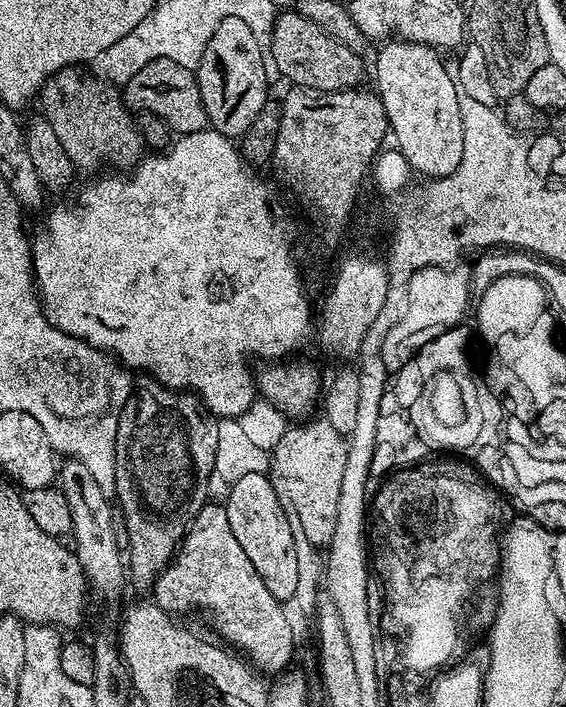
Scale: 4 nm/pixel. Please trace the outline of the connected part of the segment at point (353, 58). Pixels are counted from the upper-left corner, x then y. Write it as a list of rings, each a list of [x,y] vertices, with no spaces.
[[[296,10],[281,11],[272,23],[270,60],[274,68],[276,63],[277,70],[289,80],[289,85],[319,92],[345,92],[363,81],[360,79],[364,76],[364,58]]]

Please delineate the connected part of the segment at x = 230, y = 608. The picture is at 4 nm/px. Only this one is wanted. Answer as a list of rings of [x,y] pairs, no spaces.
[[[223,503],[205,504],[204,509],[192,519],[172,563],[157,575],[156,583],[151,585],[150,592],[151,599],[169,614],[188,612],[191,608],[201,608],[202,611],[208,612],[217,634],[221,636],[219,639],[229,640],[233,649],[241,648],[236,650],[243,653],[257,669],[289,667],[287,664],[292,660],[294,639],[286,622],[282,603],[274,598],[274,594],[270,594],[270,590],[266,590],[266,582],[262,582],[258,570],[254,570],[254,562],[246,558],[246,550],[242,550],[238,538],[234,538],[234,530],[230,530],[228,521],[228,509]]]

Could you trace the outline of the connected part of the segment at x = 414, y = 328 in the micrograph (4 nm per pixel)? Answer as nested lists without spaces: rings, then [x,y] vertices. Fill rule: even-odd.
[[[463,264],[450,267],[436,265],[416,271],[405,292],[404,311],[382,344],[382,362],[390,374],[396,373],[413,357],[414,347],[431,340],[430,333],[455,327],[461,320],[471,297],[471,269]]]

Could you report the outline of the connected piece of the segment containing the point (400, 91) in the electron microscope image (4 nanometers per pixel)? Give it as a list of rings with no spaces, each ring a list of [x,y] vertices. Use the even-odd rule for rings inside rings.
[[[392,38],[383,45],[376,56],[376,85],[374,91],[386,106],[386,118],[391,139],[396,139],[395,147],[403,154],[413,173],[421,172],[424,178],[439,178],[454,174],[458,162],[462,162],[464,145],[464,123],[460,113],[460,92],[453,73],[444,69],[440,61],[441,53],[428,44],[415,44],[413,40]]]

